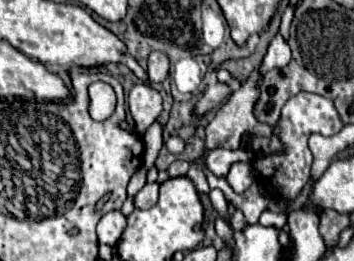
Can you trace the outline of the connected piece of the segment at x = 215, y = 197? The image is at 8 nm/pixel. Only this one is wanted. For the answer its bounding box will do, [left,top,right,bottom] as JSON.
[209,189,228,219]

